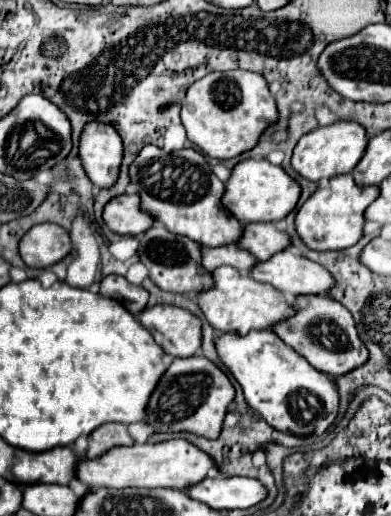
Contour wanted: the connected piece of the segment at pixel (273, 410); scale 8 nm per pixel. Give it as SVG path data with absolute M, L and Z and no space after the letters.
M249 331L249 335L223 333L215 339L215 349L223 365L241 385L247 405L259 411L259 415L271 427L293 433L293 435L313 435L313 433L321 435L333 423L337 415L339 397L337 397L337 387L333 387L331 377L327 373L313 369L301 355L297 355L291 347L287 347L273 331Z

